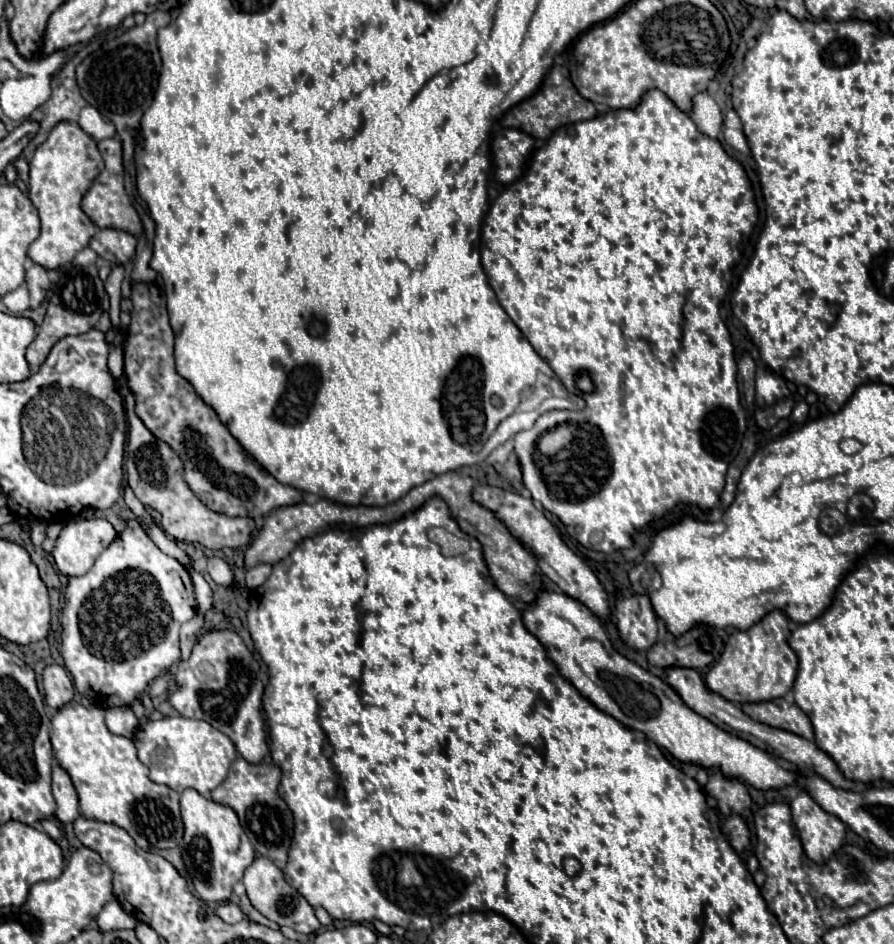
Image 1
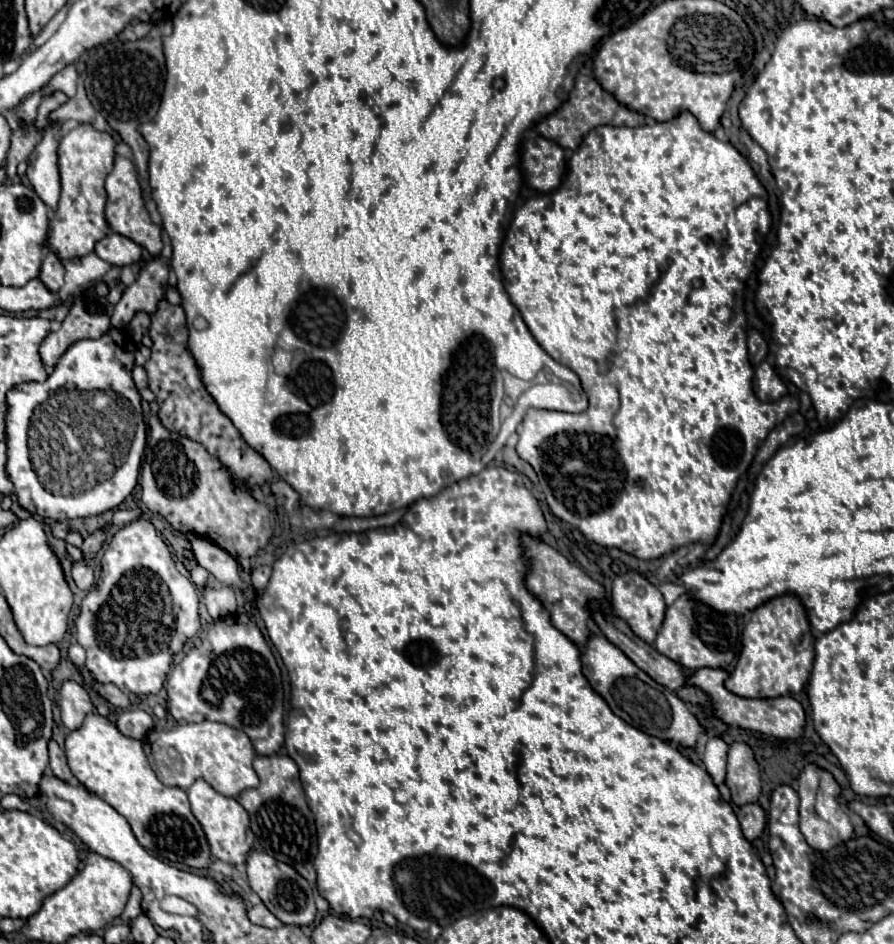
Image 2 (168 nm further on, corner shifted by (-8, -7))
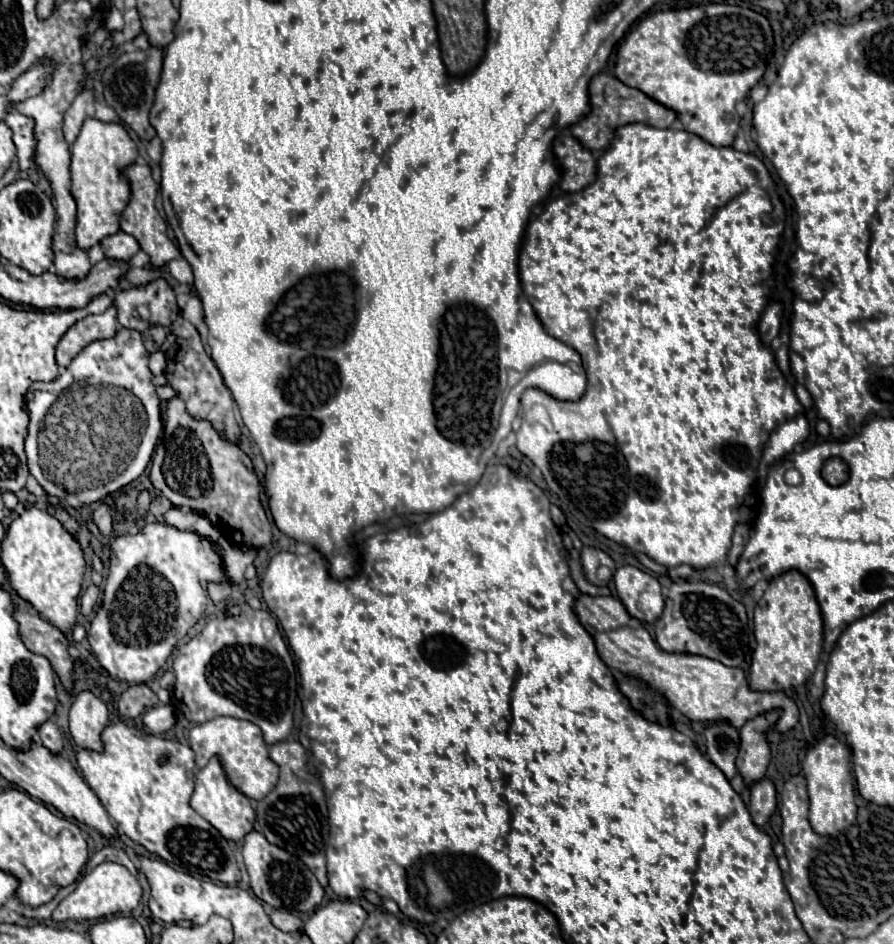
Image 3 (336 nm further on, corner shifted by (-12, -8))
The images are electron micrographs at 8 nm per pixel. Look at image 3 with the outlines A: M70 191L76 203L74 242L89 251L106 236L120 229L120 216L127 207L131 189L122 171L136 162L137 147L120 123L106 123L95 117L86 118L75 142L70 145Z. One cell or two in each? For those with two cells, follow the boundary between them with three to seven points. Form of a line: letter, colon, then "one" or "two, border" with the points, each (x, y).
A: one

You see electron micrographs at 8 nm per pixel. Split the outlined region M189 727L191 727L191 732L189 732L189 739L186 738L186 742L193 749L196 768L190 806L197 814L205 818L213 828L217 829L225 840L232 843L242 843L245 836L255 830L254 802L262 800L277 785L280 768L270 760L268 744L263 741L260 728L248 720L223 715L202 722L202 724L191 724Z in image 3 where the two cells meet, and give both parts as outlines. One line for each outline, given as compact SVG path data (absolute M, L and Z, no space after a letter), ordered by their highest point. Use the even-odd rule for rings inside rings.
M223 715L189 727L191 732L186 742L193 749L196 771L205 767L211 758L217 757L229 783L253 802L262 800L277 785L280 768L270 760L268 744L263 741L261 730L256 724Z
M217 757L211 758L205 767L196 771L190 806L197 814L205 818L213 828L217 829L225 840L232 843L242 843L245 836L255 830L256 813L254 802L229 783Z

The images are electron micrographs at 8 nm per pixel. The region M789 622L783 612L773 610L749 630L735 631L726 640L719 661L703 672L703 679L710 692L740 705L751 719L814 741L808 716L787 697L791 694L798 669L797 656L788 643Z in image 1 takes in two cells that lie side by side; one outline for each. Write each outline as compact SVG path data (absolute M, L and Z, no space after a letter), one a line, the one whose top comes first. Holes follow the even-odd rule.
M773 610L749 630L735 631L726 640L719 661L703 672L705 685L710 692L738 705L789 696L798 669L797 656L788 643L789 622L783 612Z
M789 697L777 698L768 702L744 704L740 705L740 708L747 716L761 722L761 724L786 730L805 738L805 740L814 741L811 721Z

